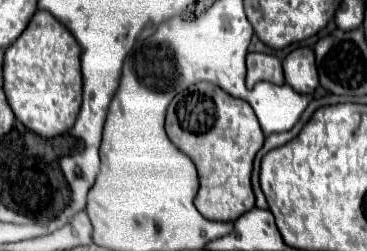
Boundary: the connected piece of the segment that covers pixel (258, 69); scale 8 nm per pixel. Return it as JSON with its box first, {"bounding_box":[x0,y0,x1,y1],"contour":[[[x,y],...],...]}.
{"bounding_box":[247,52,283,88],"contour":[[[251,52],[247,56],[247,88],[253,88],[257,82],[267,80],[273,84],[283,84],[283,70],[277,56]]]}

